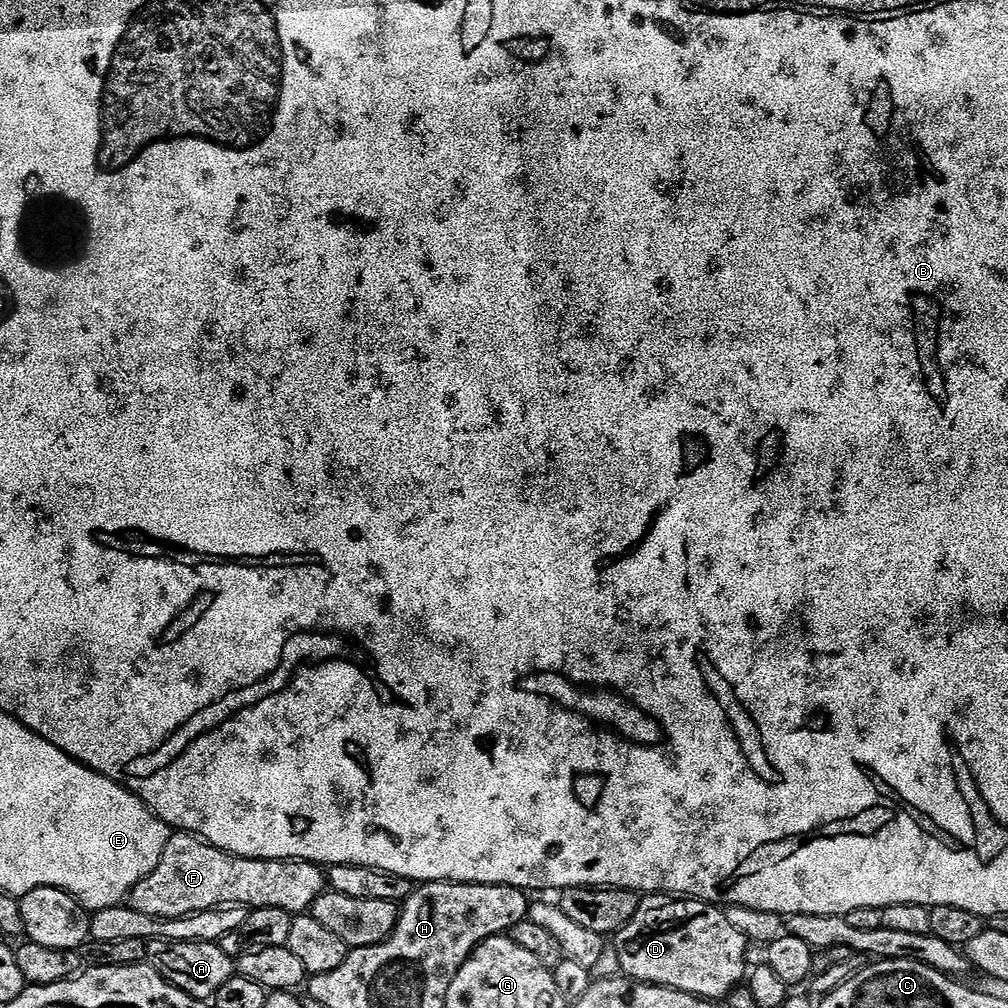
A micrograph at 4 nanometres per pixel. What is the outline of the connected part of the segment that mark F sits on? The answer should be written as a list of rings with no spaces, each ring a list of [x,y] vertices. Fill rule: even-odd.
[[[177,831],[169,835],[166,850],[155,870],[142,878],[138,886],[134,886],[130,906],[138,910],[138,914],[152,916],[155,920],[177,920],[221,906],[243,906],[249,910],[277,908],[293,914],[304,914],[311,909],[314,898],[318,898],[325,891],[326,872],[319,864],[311,864],[309,860],[251,860],[245,856],[231,856],[190,832]]]

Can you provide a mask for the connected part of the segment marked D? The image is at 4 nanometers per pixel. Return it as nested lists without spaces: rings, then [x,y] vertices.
[[[648,894],[643,897],[628,925],[615,933],[614,945],[621,963],[621,973],[632,980],[647,984],[661,984],[686,994],[701,996],[707,1000],[723,1001],[734,989],[745,983],[749,971],[748,947],[750,941],[727,918],[723,907],[706,900],[673,898],[668,894]]]

